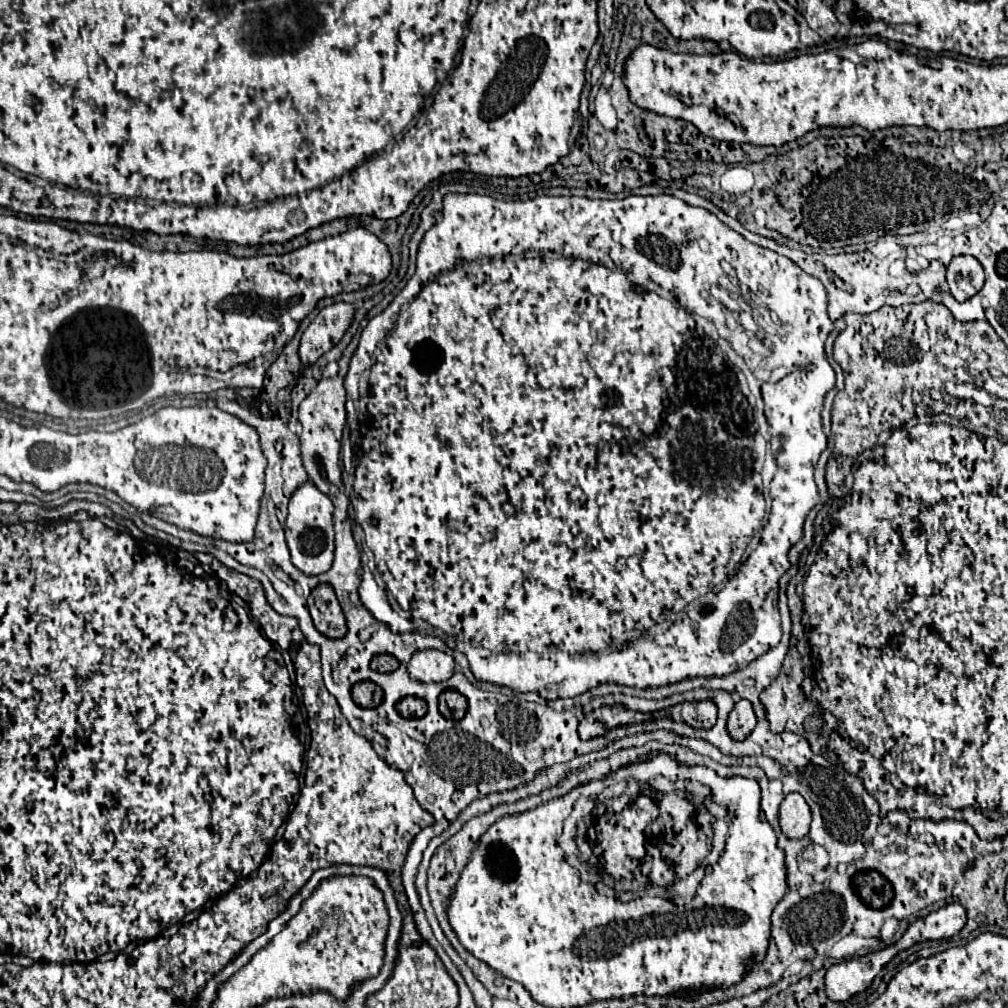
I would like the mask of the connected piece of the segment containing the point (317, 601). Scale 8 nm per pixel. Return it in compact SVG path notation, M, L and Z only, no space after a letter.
M319 584L311 590L307 598L307 606L311 612L311 618L315 622L315 628L325 634L327 638L343 638L347 632L343 610L337 602L337 596L333 592L331 584Z

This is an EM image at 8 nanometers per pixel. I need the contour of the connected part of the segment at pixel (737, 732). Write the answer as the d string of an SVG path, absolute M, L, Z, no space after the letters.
M745 698L735 702L733 710L729 712L729 722L727 722L729 734L735 740L743 740L751 734L755 724L757 724L757 718L755 718L755 712L753 712L753 704Z

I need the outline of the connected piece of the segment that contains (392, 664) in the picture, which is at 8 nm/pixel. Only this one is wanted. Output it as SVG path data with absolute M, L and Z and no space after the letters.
M379 654L379 656L375 656L375 658L371 660L371 668L373 668L375 672L393 672L393 670L399 668L399 662L397 662L397 658L391 656L391 654Z

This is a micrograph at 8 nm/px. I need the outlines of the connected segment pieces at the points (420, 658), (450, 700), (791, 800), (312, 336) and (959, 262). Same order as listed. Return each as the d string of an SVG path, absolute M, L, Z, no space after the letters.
M419 650L407 664L409 674L421 682L443 682L453 676L455 662L453 656L441 650Z
M445 690L439 696L439 710L441 714L445 714L447 718L461 718L465 714L467 702L465 696L461 696L457 690Z
M797 792L787 794L785 800L781 802L779 820L781 820L781 830L789 838L803 838L809 832L811 824L811 810L805 798Z
M335 302L331 306L325 306L303 332L299 346L301 360L305 364L313 364L317 358L329 352L351 326L353 314L355 304L349 302Z
M955 256L947 268L947 282L955 300L963 302L981 290L985 282L983 266L973 256Z

